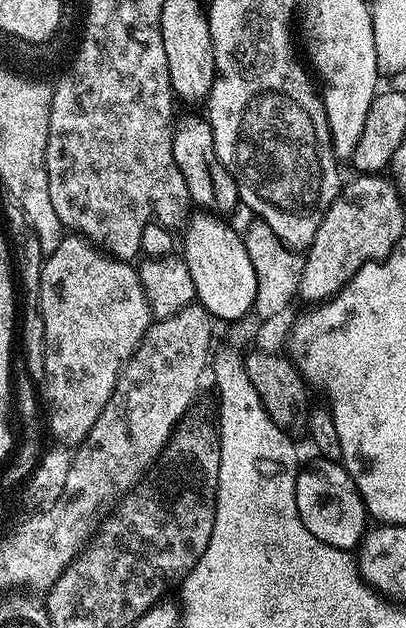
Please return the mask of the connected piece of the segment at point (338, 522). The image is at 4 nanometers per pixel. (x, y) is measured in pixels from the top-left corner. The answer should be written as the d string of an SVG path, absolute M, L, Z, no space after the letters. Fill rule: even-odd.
M316 459L309 469L301 468L296 475L296 502L298 515L314 539L322 539L322 543L330 547L349 551L355 550L363 541L370 525L370 514L364 508L364 500L354 479L343 464Z

